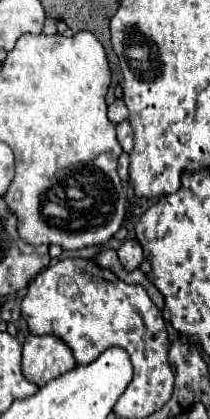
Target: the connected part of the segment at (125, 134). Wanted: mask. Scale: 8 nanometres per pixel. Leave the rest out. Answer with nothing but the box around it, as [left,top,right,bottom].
[116,120,132,152]

